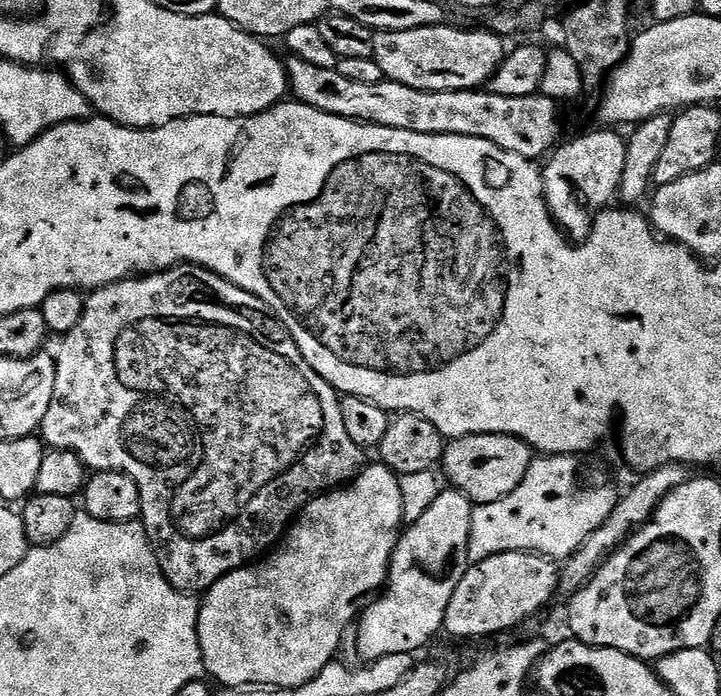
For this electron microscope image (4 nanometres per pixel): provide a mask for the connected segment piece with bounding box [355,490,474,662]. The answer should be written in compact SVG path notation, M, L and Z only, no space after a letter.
M444 490L434 502L434 506L430 506L430 510L426 510L426 514L422 514L420 520L411 521L403 529L392 555L388 583L382 595L365 607L355 629L356 648L360 651L361 661L381 660L390 654L407 652L416 654L419 653L419 648L426 647L436 635L441 635L450 598L454 598L454 590L458 590L458 582L462 582L470 567L468 547L471 544L473 507L472 501L465 492Z

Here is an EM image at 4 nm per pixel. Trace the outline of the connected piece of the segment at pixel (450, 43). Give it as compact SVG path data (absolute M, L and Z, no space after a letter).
M447 23L431 24L425 28L383 33L376 49L375 59L382 66L385 77L402 86L414 86L414 90L431 92L471 92L480 90L491 81L492 75L504 61L506 47L499 35L491 30L479 32L476 28L448 28Z

